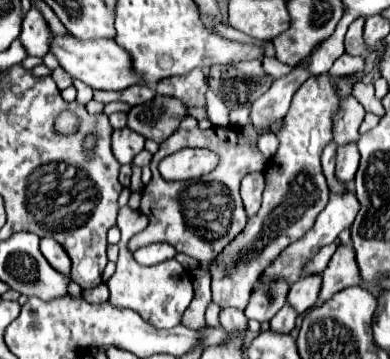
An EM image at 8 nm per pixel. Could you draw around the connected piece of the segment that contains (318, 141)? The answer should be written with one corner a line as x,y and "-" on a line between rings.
327,74
311,76
301,84
291,100
291,108
283,120
283,126
275,132
281,146
267,164
267,186
263,192
263,204
255,218
251,218
245,230
217,256
211,272
213,302
219,308
231,306
245,310
257,278
263,270
285,250
289,244
301,240
311,228
317,214
329,202
329,188
321,170
323,146
331,142
333,116
339,110
339,96
335,84

